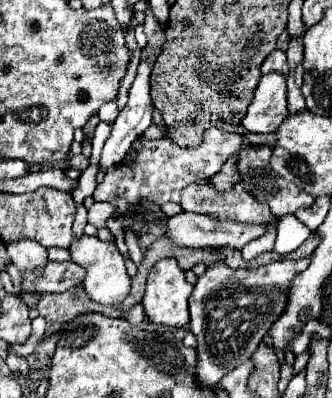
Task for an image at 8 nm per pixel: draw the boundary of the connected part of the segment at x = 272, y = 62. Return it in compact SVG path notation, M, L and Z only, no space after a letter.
M275 49L265 61L263 61L263 65L261 65L261 71L267 75L267 73L281 73L283 77L287 77L287 73L289 73L289 67L287 67L287 57L285 57L285 53L283 51L279 51L279 49Z

